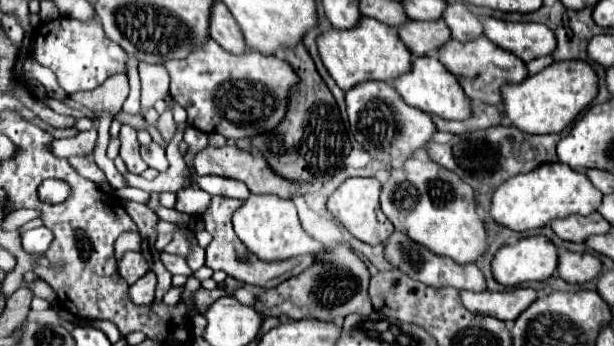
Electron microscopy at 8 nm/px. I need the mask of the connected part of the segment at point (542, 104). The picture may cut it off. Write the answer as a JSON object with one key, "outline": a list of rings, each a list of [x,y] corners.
{"outline":[[[567,60],[553,62],[539,74],[525,78],[519,84],[501,86],[503,116],[509,124],[527,134],[553,134],[561,132],[569,122],[573,122],[595,98],[597,94],[597,74],[587,62]]]}

